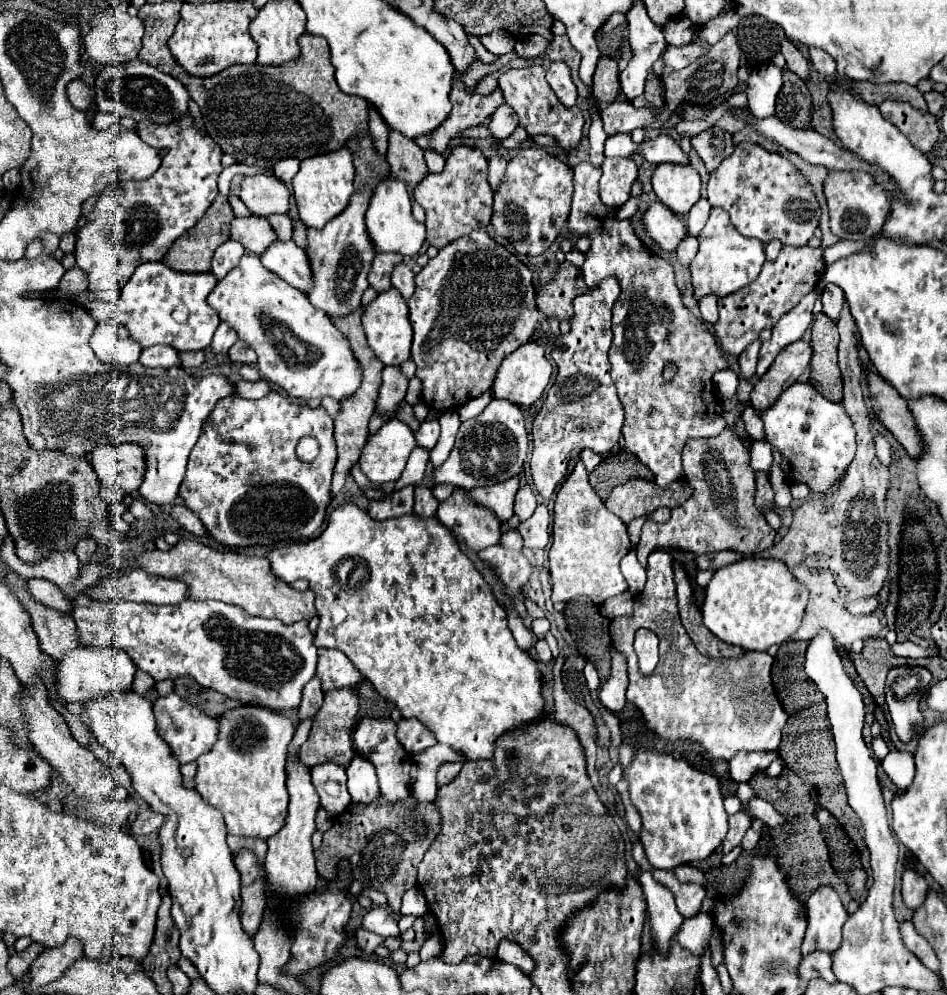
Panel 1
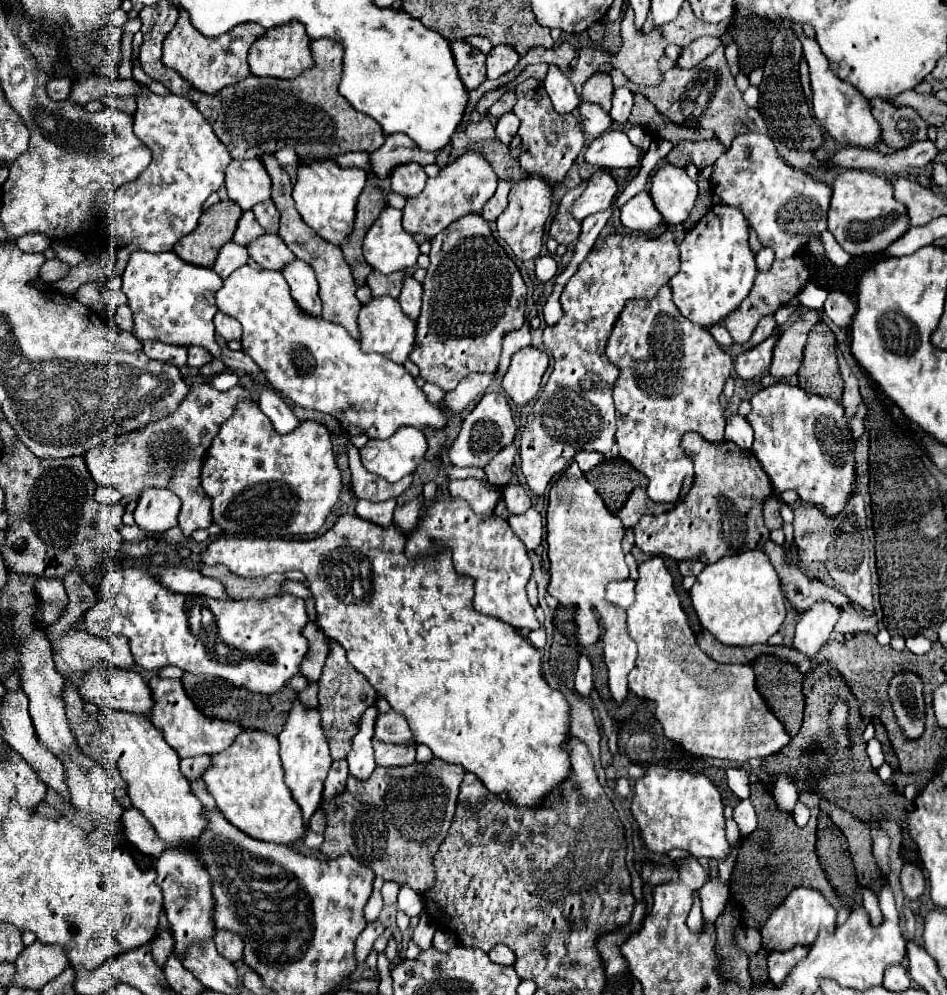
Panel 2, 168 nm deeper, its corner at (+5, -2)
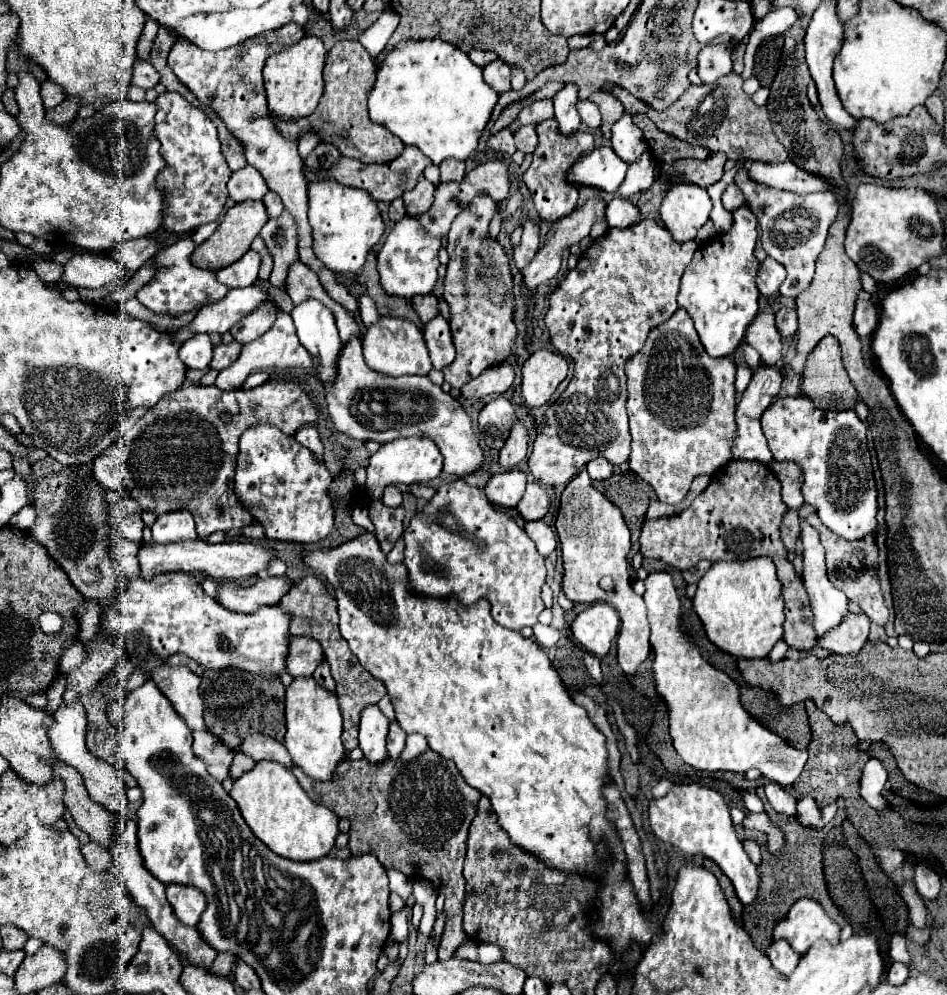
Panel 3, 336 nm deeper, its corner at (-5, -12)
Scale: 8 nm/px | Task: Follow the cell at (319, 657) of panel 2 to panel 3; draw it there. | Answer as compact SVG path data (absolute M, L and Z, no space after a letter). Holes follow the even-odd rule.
M292 636L290 638L290 660L286 662L286 670L294 676L312 676L318 664L324 660L322 646L314 638Z

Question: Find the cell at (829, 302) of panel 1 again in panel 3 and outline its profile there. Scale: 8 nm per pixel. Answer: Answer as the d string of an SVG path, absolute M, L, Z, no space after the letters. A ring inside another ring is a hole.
M858 300L854 308L854 330L860 338L870 336L878 326L878 306L874 302Z

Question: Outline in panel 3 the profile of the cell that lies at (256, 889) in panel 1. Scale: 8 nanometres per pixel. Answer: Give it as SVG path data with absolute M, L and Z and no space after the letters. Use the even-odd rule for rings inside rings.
M220 954L220 956L214 960L210 972L216 974L216 976L228 976L234 964L236 964L236 956L234 956L234 954Z

